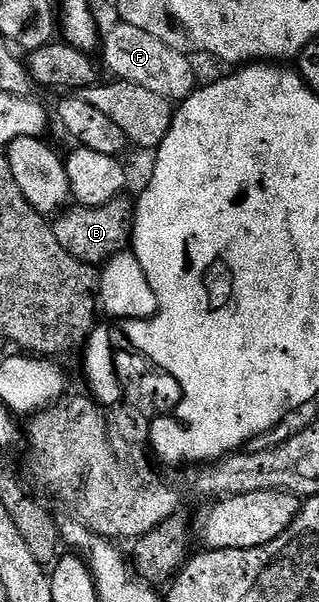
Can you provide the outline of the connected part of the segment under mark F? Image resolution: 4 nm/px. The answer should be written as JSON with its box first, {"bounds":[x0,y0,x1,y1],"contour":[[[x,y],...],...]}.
{"bounds":[102,21,197,104],"contour":[[[117,21],[115,25],[102,34],[104,62],[113,79],[139,84],[174,104],[184,101],[197,89],[194,68],[183,51],[158,40],[142,28],[134,28],[134,24]]]}

